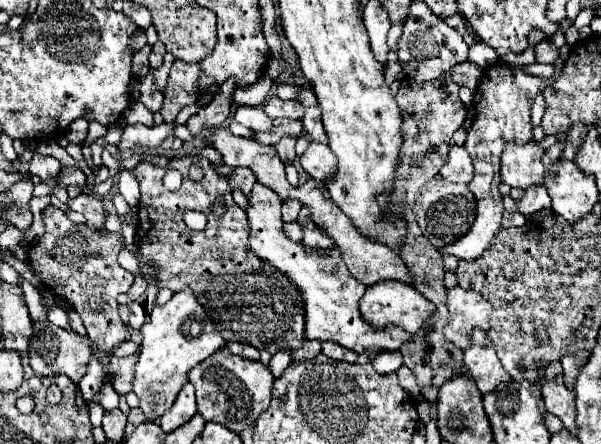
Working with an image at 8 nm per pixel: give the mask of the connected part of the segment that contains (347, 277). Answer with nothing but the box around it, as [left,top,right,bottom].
[246,183,408,353]

